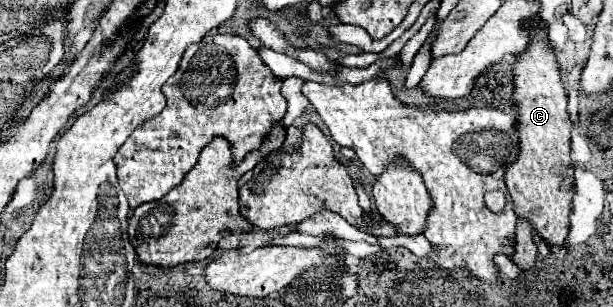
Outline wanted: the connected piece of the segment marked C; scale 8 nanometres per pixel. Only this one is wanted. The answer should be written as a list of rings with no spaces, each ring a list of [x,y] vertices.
[[[543,29],[531,31],[531,43],[523,55],[513,63],[513,103],[519,109],[519,137],[521,137],[521,153],[517,163],[513,163],[505,173],[505,183],[513,199],[513,207],[519,219],[527,221],[533,233],[555,247],[563,247],[571,229],[569,217],[573,213],[573,195],[575,195],[575,179],[573,179],[573,161],[571,161],[571,119],[567,111],[567,93],[561,81],[559,63],[555,59],[553,47],[549,39],[541,33]]]

